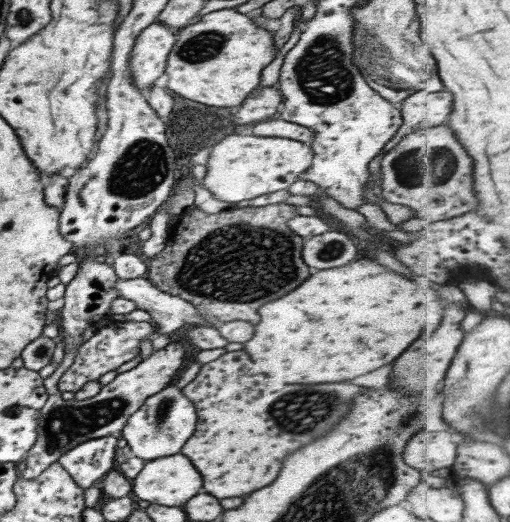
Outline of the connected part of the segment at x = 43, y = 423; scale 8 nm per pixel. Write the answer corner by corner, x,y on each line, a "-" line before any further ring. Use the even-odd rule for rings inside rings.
173,338
164,348
151,352
146,359
142,359
130,370
114,375
114,379
100,387
94,396
81,401
74,398
63,400
60,397
61,392
56,390
56,380
60,374
58,370
44,378
47,399
40,409
36,439
23,459
26,464
24,470
19,473
20,478
33,480
74,446
121,430
130,414
134,414
151,394
156,394
170,384
172,376
182,366
182,358
186,350
180,341
184,343
182,339

